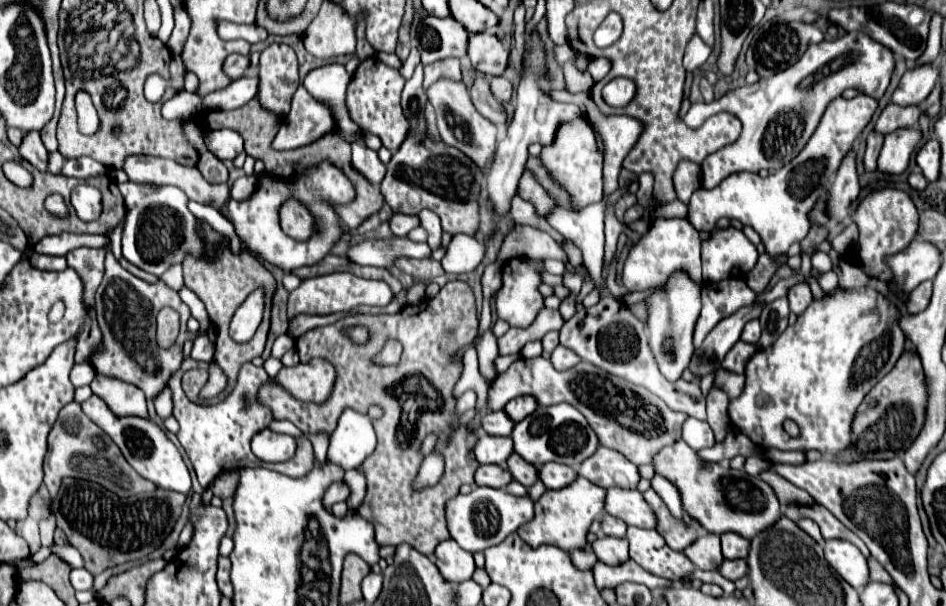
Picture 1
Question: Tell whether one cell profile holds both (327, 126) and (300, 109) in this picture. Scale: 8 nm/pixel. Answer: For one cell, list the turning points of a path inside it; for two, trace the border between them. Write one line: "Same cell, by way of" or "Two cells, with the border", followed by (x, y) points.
Same cell, by way of (317, 113)

